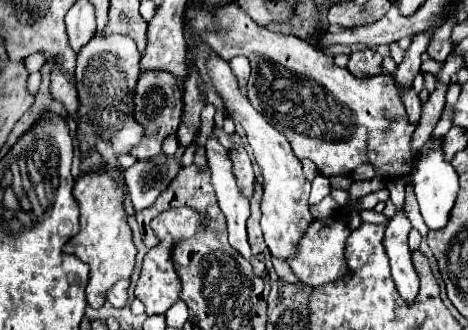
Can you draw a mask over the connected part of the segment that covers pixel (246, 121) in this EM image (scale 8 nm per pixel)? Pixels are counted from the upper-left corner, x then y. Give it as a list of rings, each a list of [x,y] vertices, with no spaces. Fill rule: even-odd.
[[[212,57],[208,63],[208,71],[216,83],[216,89],[224,97],[230,113],[242,123],[248,135],[248,143],[254,149],[256,161],[262,167],[262,177],[264,177],[264,199],[262,199],[262,231],[266,245],[270,247],[270,253],[274,259],[288,261],[298,253],[298,243],[302,235],[306,233],[306,227],[312,223],[310,207],[308,207],[308,195],[310,195],[310,183],[302,175],[302,163],[296,159],[288,139],[272,127],[252,105],[250,101],[240,93],[236,77],[232,75],[228,61],[220,57]]]

